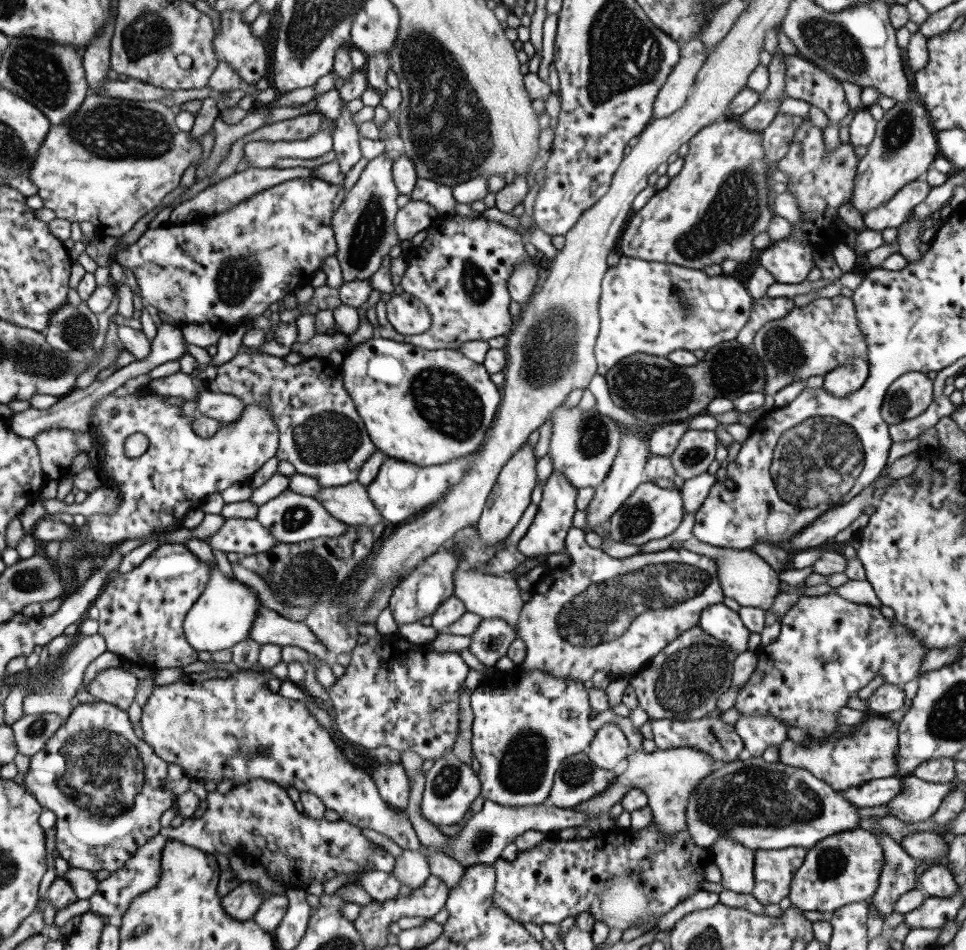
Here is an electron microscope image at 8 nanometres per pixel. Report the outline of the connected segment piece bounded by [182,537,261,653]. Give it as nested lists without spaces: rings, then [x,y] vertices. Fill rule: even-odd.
[[[187,537],[184,546],[199,562],[207,564],[207,585],[182,621],[182,632],[187,644],[196,651],[211,653],[231,648],[240,640],[247,639],[257,610],[261,608],[257,594],[237,580],[225,578],[217,568],[211,548],[203,540]]]

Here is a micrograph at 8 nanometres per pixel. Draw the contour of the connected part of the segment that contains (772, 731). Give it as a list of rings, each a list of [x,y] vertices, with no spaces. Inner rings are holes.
[[[741,714],[734,722],[735,734],[742,738],[742,745],[751,757],[761,757],[767,746],[779,746],[785,739],[788,724],[783,724],[770,714],[748,716]]]

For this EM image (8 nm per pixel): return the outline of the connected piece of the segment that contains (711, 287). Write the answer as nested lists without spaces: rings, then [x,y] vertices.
[[[621,255],[617,264],[605,271],[600,288],[599,330],[593,352],[597,363],[596,373],[602,375],[618,360],[635,352],[660,357],[666,357],[678,349],[705,352],[721,342],[734,340],[739,329],[750,317],[752,298],[739,279],[723,274],[709,277],[703,269],[685,268],[677,264],[639,260]]]

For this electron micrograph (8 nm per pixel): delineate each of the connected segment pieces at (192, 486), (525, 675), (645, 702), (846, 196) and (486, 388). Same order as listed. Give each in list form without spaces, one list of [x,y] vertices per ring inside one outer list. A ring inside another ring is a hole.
[[[109,393],[94,404],[90,412],[90,428],[94,436],[101,437],[99,442],[104,448],[104,455],[97,461],[96,472],[105,480],[105,486],[111,486],[119,492],[119,502],[114,510],[106,514],[90,514],[85,521],[89,523],[91,540],[120,545],[127,540],[147,540],[141,538],[152,532],[179,529],[185,512],[198,508],[201,499],[208,494],[220,493],[235,483],[246,483],[264,462],[273,458],[278,447],[278,432],[274,420],[265,405],[246,404],[240,415],[218,428],[210,437],[197,436],[191,429],[190,419],[180,413],[179,405],[167,404],[165,396],[149,393],[134,393],[126,396],[113,396]],[[110,410],[116,410],[113,415]],[[140,432],[148,440],[146,451],[137,458],[129,458],[123,453],[123,442],[129,434]]]
[[[515,667],[511,672],[498,673],[497,679],[484,681],[469,696],[472,710],[470,749],[479,763],[476,773],[480,782],[479,801],[490,800],[495,804],[526,807],[547,801],[554,772],[562,760],[585,751],[598,728],[606,722],[614,722],[628,740],[628,745],[639,750],[644,741],[639,729],[627,717],[613,712],[595,713],[589,706],[587,691],[583,684],[571,679],[559,679],[542,670],[522,670]]]
[[[695,626],[682,632],[655,656],[652,656],[645,666],[629,677],[628,685],[634,691],[638,707],[647,713],[649,719],[695,720],[706,716],[715,709],[716,698],[723,695],[730,687],[732,662],[735,657],[736,655],[728,644],[709,636],[705,631]]]
[[[808,117],[802,120],[791,137],[791,145],[787,154],[775,162],[775,168],[789,176],[791,181],[787,190],[795,196],[795,204],[799,206],[798,224],[790,224],[792,232],[785,240],[775,240],[767,248],[761,250],[759,264],[777,282],[781,284],[799,284],[806,279],[807,273],[814,266],[813,254],[823,254],[834,244],[841,243],[841,234],[837,229],[839,206],[849,204],[853,188],[856,164],[859,158],[853,146],[848,142],[827,151],[823,143],[823,134],[811,125]]]
[[[373,339],[361,342],[353,351],[344,354],[339,371],[343,388],[346,389],[360,416],[374,448],[392,459],[399,459],[420,467],[449,463],[450,460],[477,451],[486,430],[490,428],[495,411],[499,406],[497,386],[489,379],[482,363],[469,360],[457,349],[427,351],[390,339]],[[379,354],[393,355],[402,366],[403,377],[397,384],[373,381],[367,376],[367,362]]]

